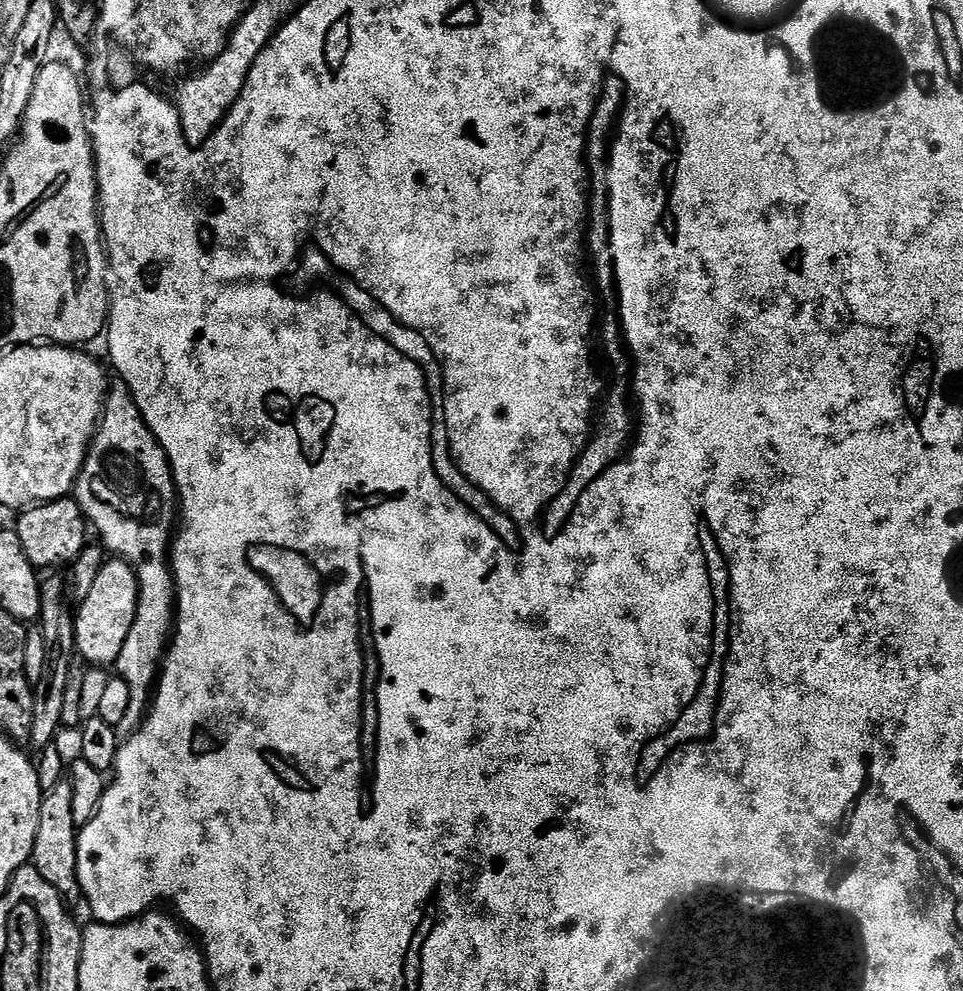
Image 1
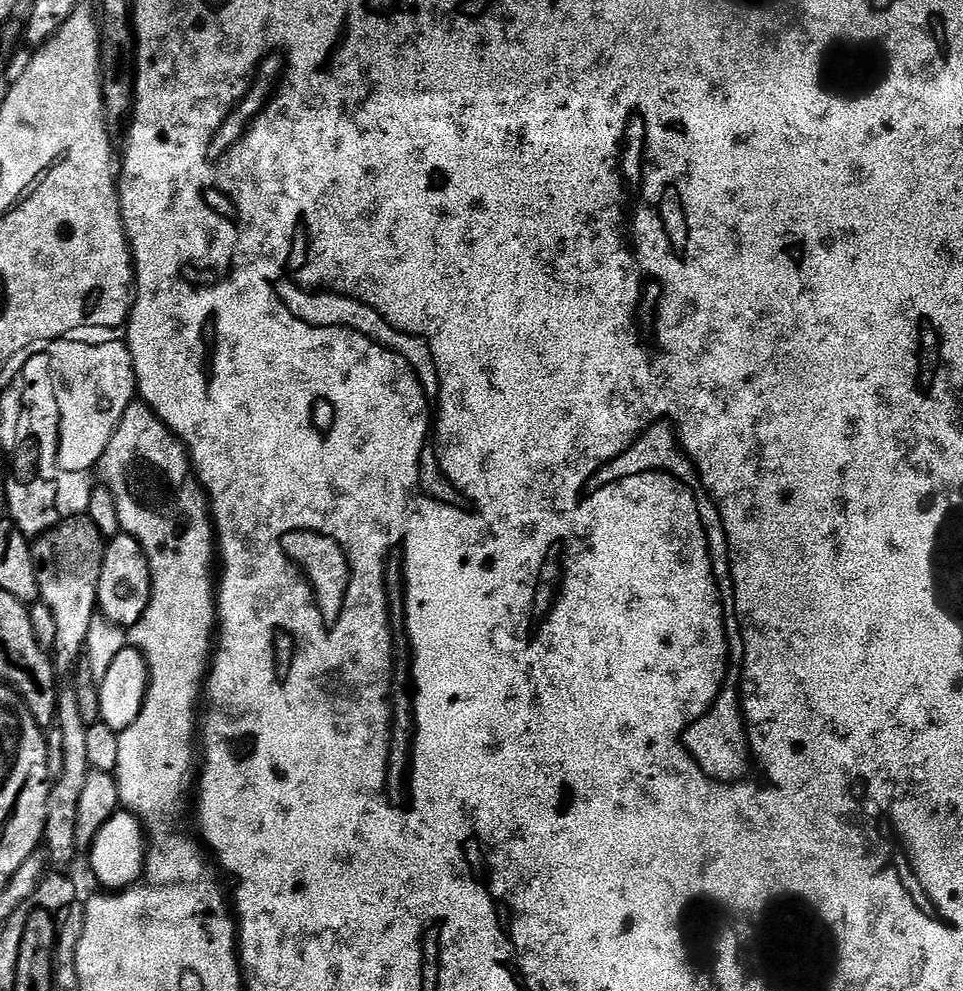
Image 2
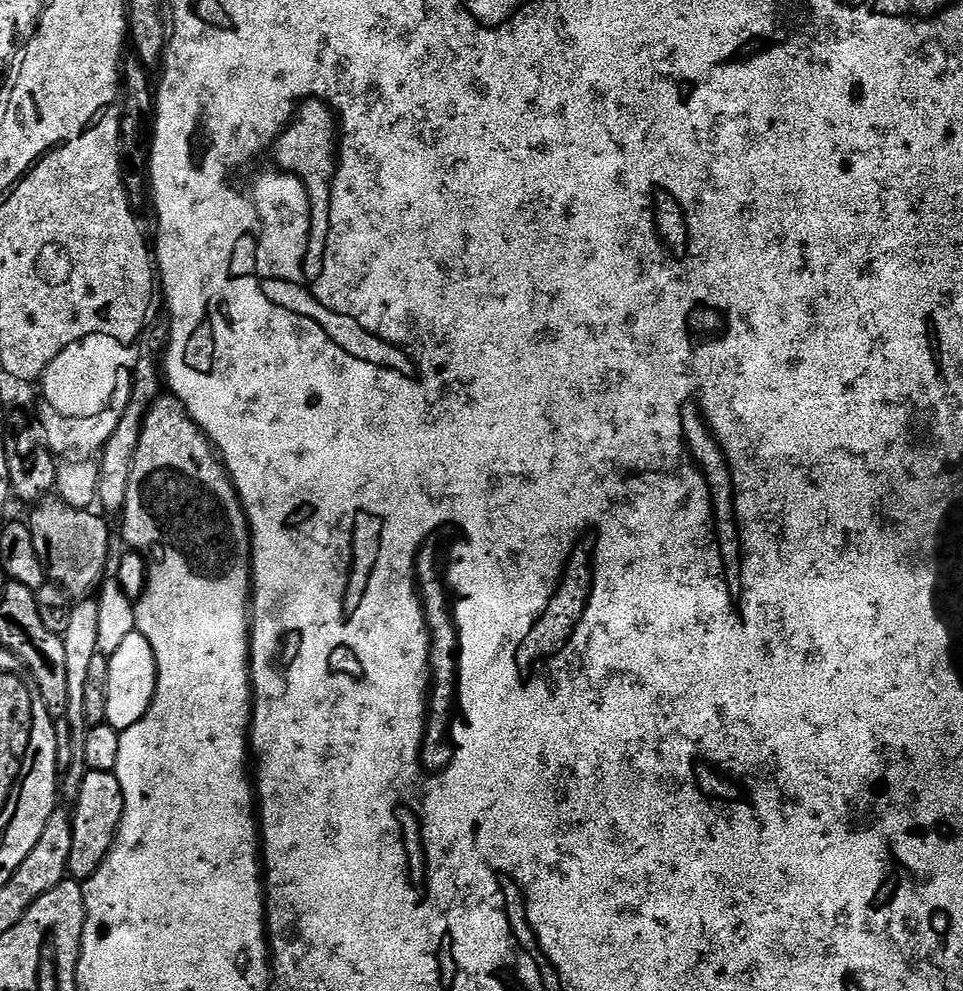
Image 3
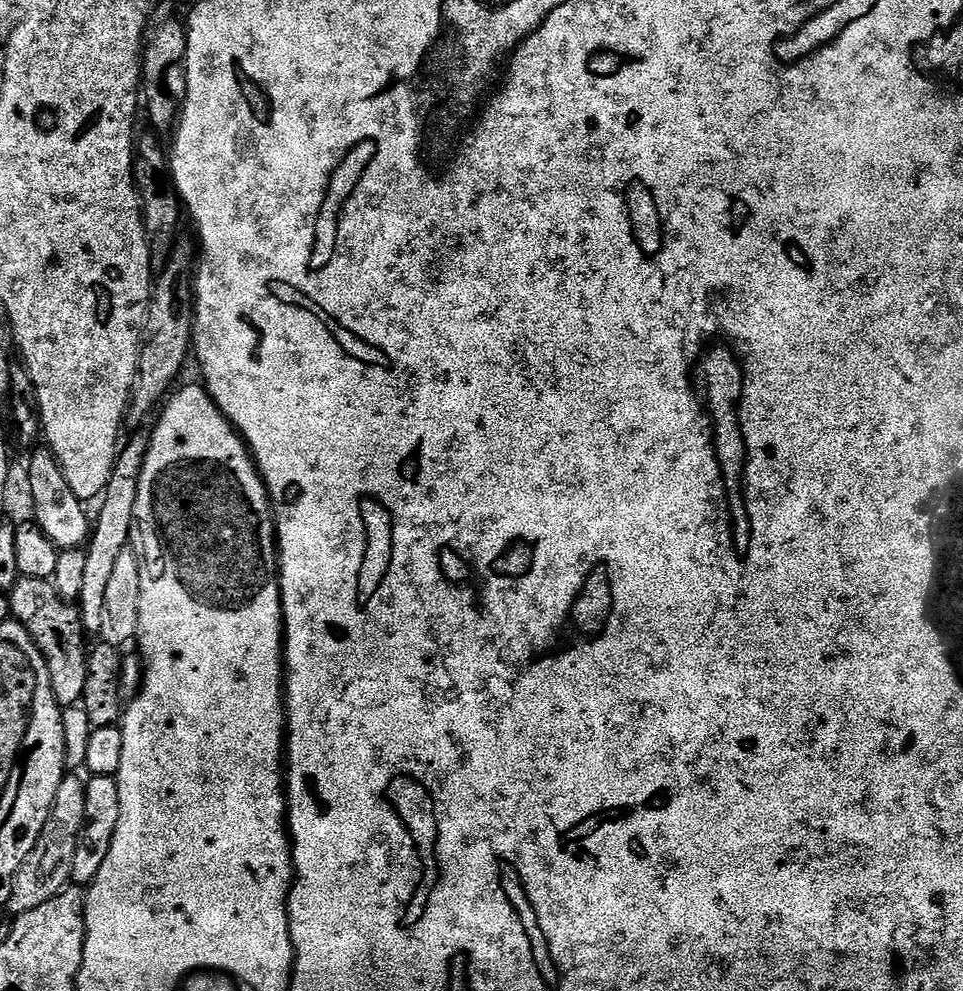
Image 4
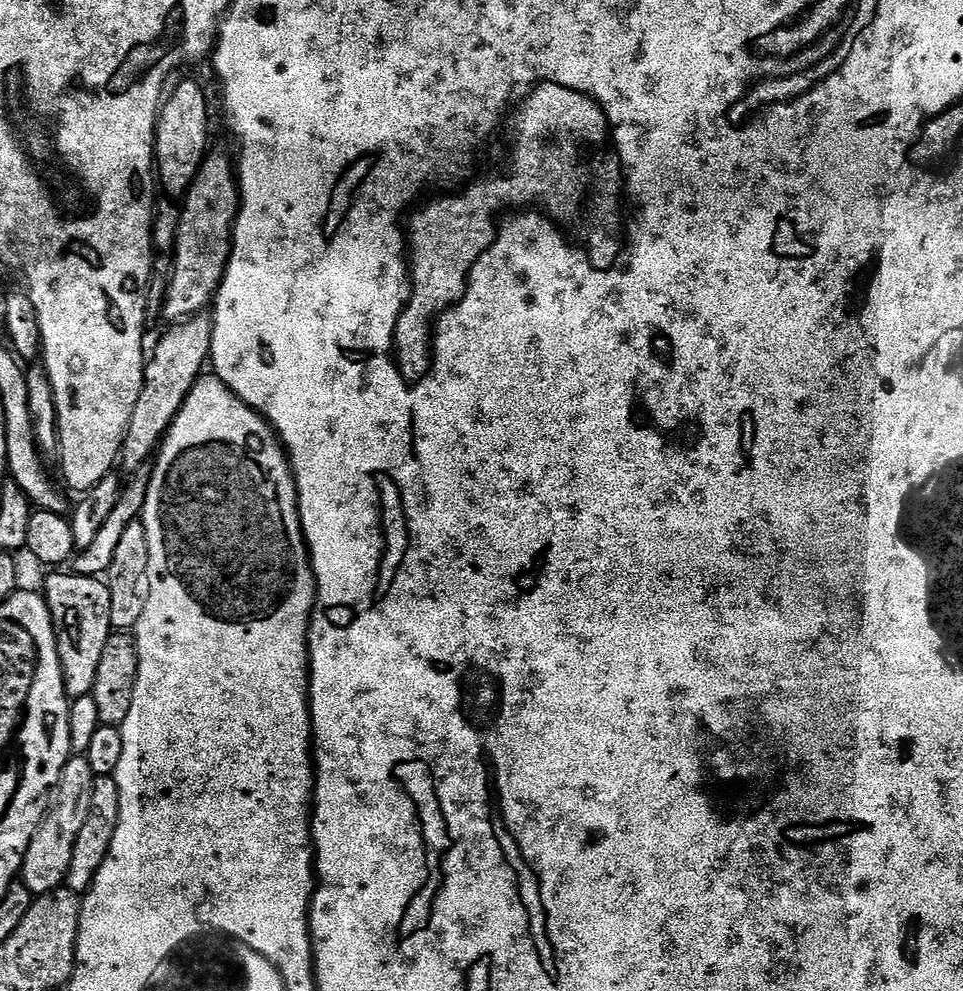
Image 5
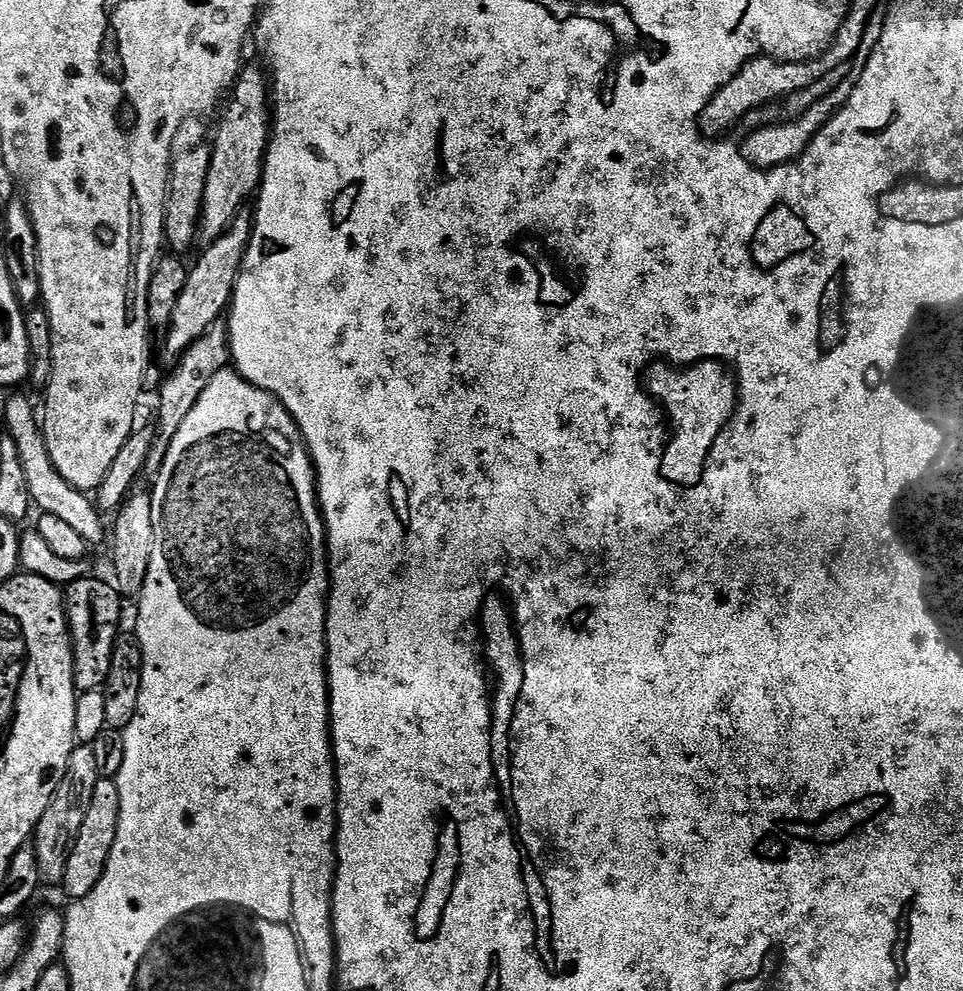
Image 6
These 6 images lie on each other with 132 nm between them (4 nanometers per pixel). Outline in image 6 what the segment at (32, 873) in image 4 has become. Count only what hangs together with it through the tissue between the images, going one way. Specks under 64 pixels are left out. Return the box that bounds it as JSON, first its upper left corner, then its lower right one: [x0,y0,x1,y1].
[34,747,101,885]

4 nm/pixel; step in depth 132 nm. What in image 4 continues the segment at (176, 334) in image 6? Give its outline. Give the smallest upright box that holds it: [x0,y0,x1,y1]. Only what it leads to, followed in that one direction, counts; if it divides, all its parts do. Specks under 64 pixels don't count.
[78,440,149,633]

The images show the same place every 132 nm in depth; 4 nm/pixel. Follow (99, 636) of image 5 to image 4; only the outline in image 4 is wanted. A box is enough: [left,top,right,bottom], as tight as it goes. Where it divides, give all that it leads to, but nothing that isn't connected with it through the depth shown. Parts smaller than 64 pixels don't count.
[10,578,89,709]

